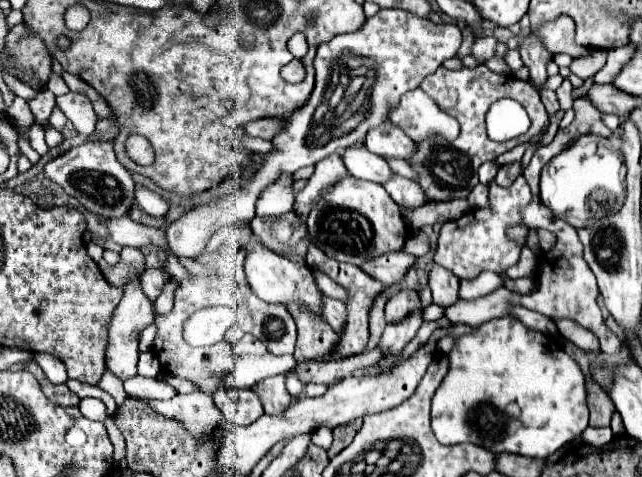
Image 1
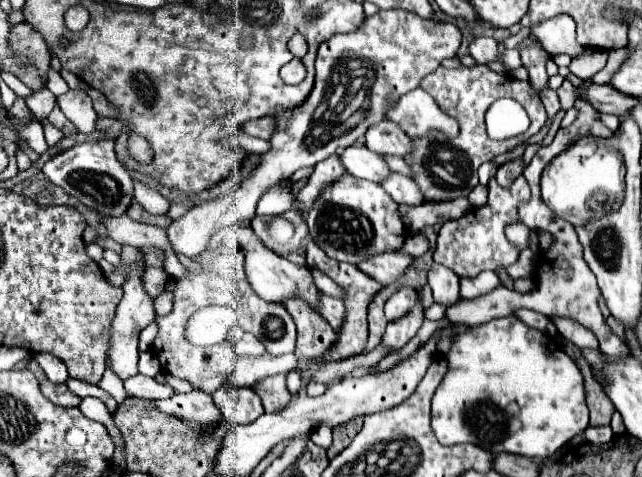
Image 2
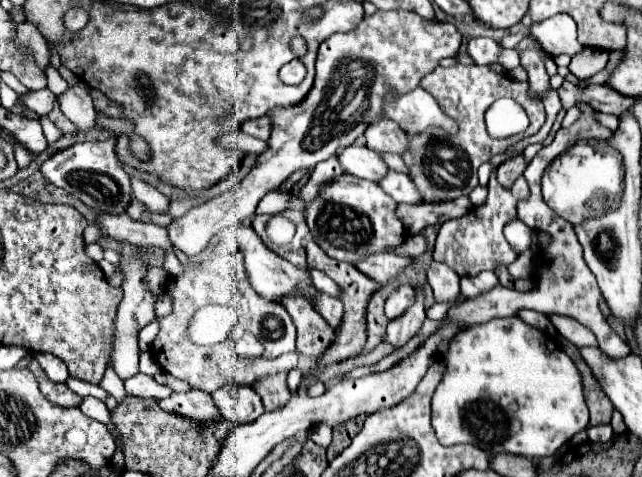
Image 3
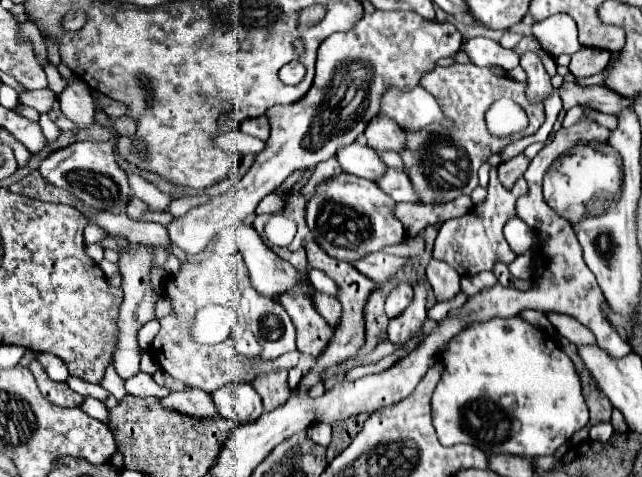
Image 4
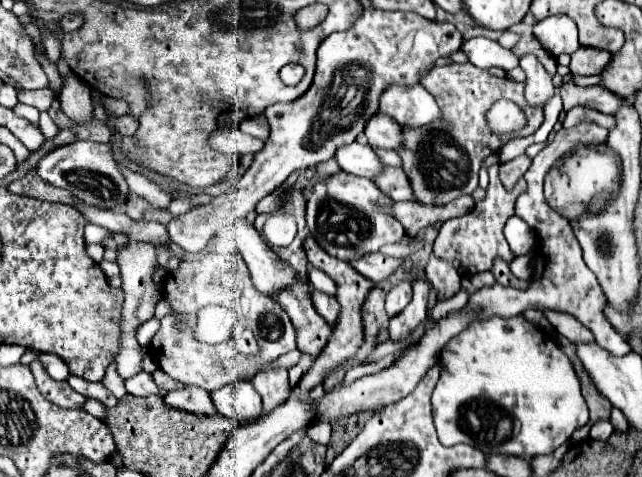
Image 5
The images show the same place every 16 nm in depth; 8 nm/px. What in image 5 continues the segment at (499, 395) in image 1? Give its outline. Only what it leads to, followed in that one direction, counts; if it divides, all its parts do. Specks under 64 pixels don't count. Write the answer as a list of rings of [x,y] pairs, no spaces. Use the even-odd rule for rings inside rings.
[[[494,316],[490,320],[482,320],[482,322],[472,322],[464,332],[460,332],[458,336],[454,336],[446,348],[440,354],[440,364],[442,364],[442,376],[434,388],[432,394],[432,416],[434,416],[434,426],[438,432],[438,440],[444,446],[454,446],[454,444],[470,444],[470,446],[478,446],[484,454],[510,454],[510,456],[520,456],[520,458],[532,458],[532,456],[540,456],[540,454],[550,454],[554,452],[558,446],[562,446],[564,442],[570,440],[572,432],[576,428],[582,428],[588,424],[588,406],[582,398],[580,392],[580,380],[574,372],[572,362],[568,360],[568,356],[556,346],[554,340],[550,340],[548,334],[544,334],[540,328],[532,326],[530,322],[524,320],[524,316],[512,316],[512,318],[500,318]],[[478,410],[478,434],[472,428],[472,414],[476,414]]]

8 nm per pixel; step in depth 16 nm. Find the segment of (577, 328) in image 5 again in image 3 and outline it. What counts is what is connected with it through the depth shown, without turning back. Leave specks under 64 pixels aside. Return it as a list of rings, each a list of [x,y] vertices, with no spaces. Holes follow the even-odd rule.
[[[550,316],[550,322],[556,326],[556,330],[566,340],[576,344],[578,348],[582,348],[582,346],[598,346],[596,336],[588,328],[584,328],[580,322],[576,322],[572,318],[566,318],[566,316]]]

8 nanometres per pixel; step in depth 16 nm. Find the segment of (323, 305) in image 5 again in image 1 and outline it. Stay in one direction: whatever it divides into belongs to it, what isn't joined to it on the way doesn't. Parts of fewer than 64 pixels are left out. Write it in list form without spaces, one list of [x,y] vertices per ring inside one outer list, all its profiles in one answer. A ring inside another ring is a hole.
[[[324,298],[322,316],[332,326],[332,330],[336,334],[340,334],[340,328],[344,328],[344,316],[346,316],[344,304],[340,300],[334,300],[334,298]]]

